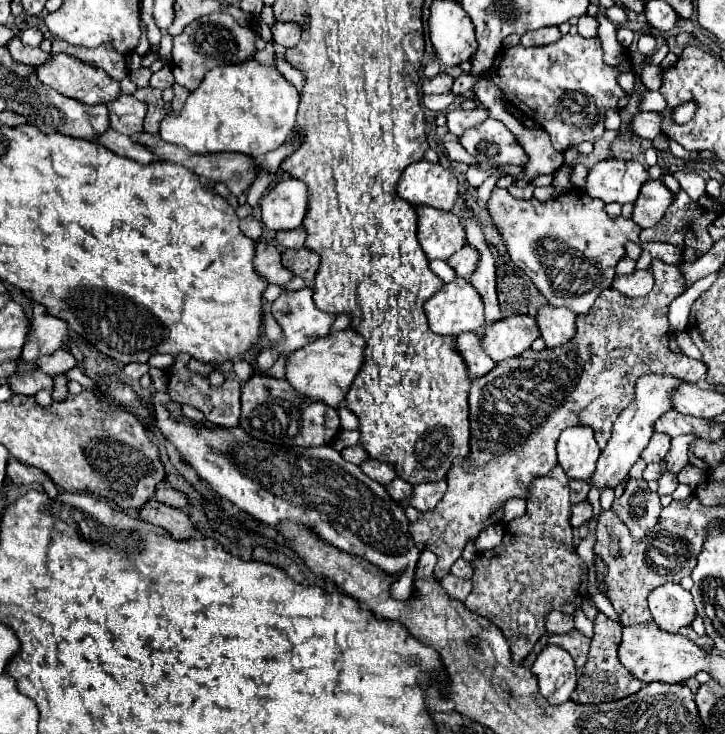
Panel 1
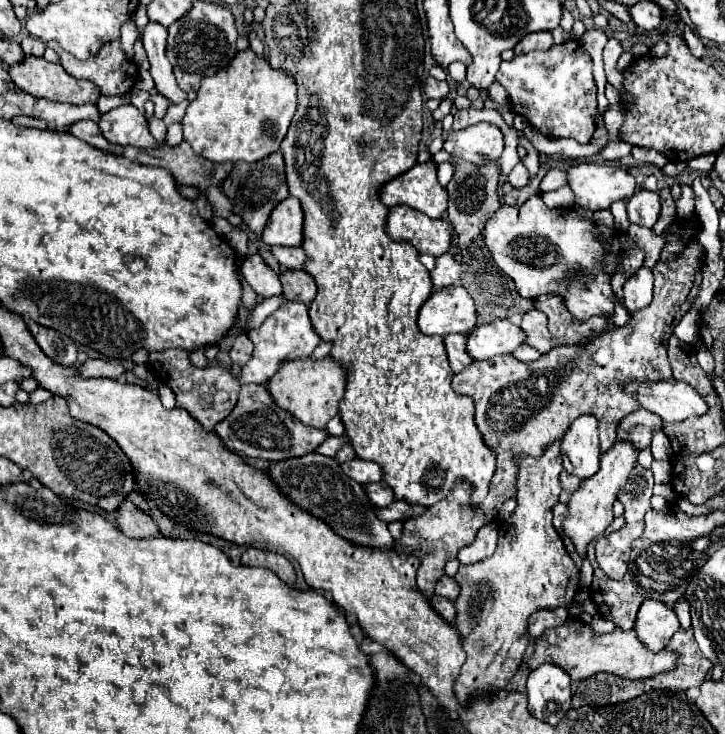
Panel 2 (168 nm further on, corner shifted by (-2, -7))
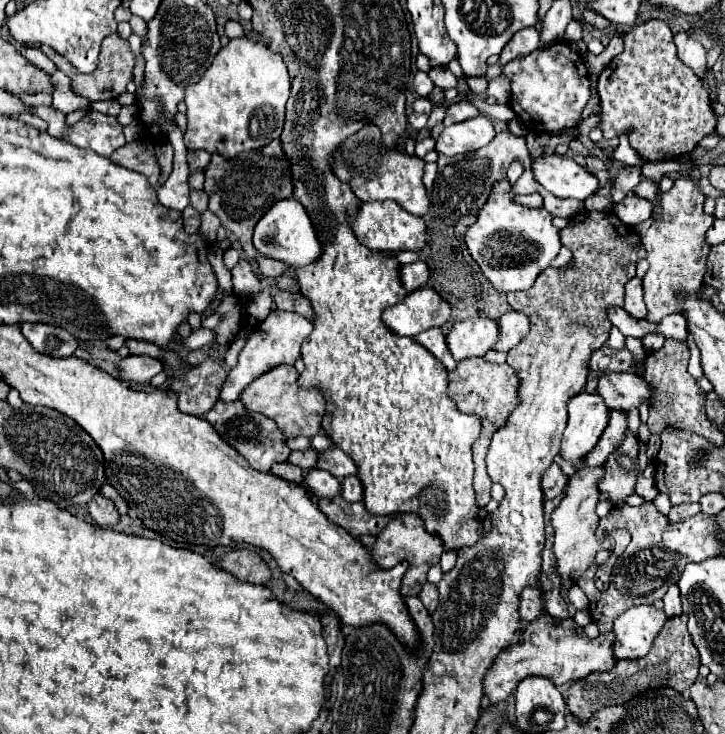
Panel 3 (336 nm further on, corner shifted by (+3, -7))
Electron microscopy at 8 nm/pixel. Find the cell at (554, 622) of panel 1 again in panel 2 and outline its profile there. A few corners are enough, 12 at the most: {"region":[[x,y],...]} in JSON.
{"region":[[566,607],[530,617],[530,635],[566,623]]}

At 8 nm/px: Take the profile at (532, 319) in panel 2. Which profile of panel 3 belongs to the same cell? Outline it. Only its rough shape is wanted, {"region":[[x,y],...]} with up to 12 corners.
{"region":[[517,311],[497,319],[495,351],[513,349],[529,331],[529,319]]}

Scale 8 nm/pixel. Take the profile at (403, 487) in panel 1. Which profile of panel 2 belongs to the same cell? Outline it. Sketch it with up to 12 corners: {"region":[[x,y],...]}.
{"region":[[386,481],[368,483],[366,493],[374,505],[388,507],[396,501]]}

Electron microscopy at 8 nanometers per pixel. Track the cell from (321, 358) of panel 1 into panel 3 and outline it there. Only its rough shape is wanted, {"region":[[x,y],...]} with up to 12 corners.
{"region":[[281,365],[241,393],[251,413],[277,423],[285,439],[321,429],[321,391],[297,387]]}

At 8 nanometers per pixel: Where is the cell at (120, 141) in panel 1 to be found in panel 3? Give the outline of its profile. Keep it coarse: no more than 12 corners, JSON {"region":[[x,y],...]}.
{"region":[[33,105],[31,113],[49,123],[53,137],[67,131],[65,113],[47,105]]}

